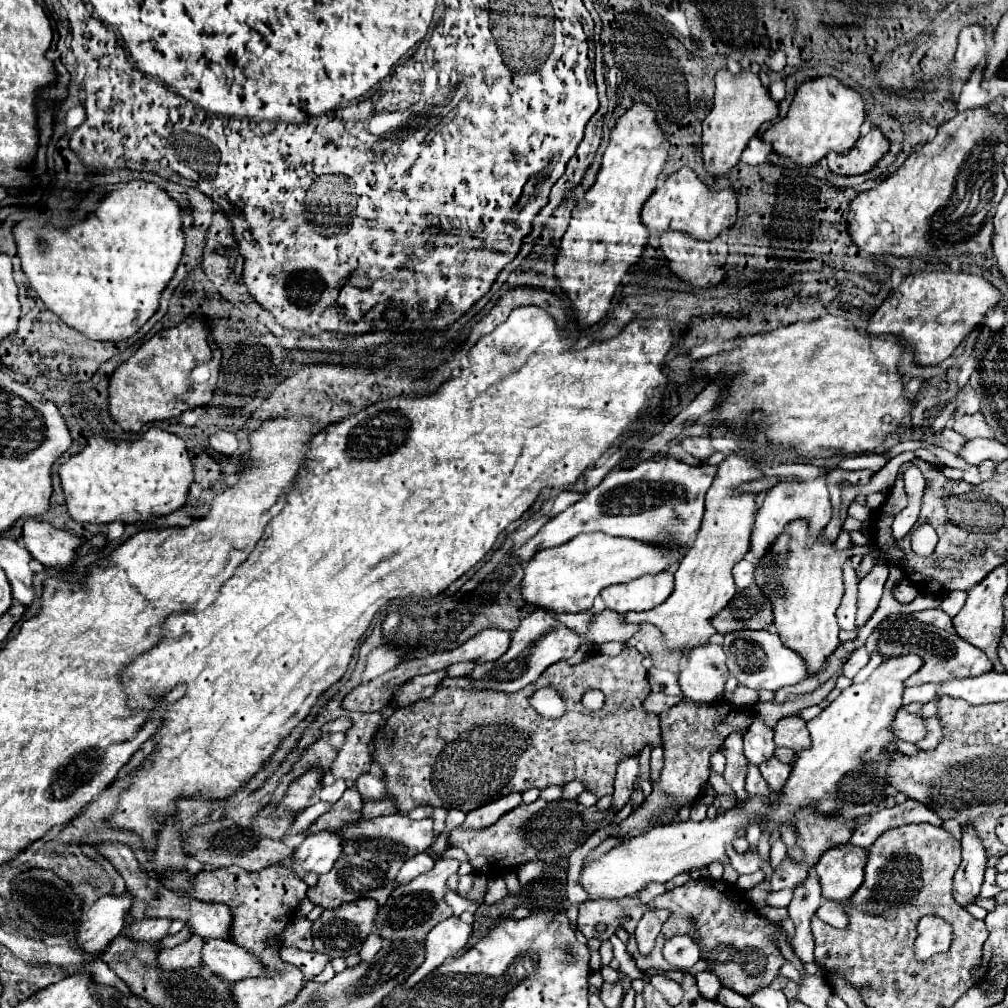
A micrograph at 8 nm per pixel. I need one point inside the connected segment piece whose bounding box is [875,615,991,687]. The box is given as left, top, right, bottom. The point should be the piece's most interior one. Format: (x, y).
(944, 654)

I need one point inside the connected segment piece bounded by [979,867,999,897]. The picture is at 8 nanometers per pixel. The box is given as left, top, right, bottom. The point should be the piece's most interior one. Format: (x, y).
(988, 889)

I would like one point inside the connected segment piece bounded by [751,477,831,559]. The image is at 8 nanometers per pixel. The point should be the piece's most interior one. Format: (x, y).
(795, 499)

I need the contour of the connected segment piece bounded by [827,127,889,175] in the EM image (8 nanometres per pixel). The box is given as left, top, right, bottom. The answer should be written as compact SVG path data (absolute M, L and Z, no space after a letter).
M873 127L867 135L859 137L855 147L845 155L837 155L835 151L831 151L827 155L827 165L833 173L839 175L861 175L867 173L887 151L889 139L879 131L879 127Z

